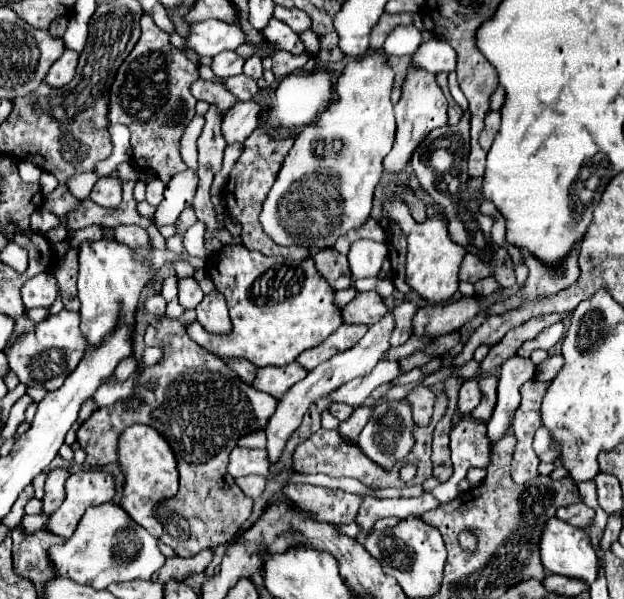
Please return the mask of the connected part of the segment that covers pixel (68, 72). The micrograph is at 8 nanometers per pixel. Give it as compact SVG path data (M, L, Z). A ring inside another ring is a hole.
M65 50L65 54L51 66L45 82L53 88L61 88L65 84L71 82L71 78L75 76L75 68L77 68L77 58L79 54L75 50Z

